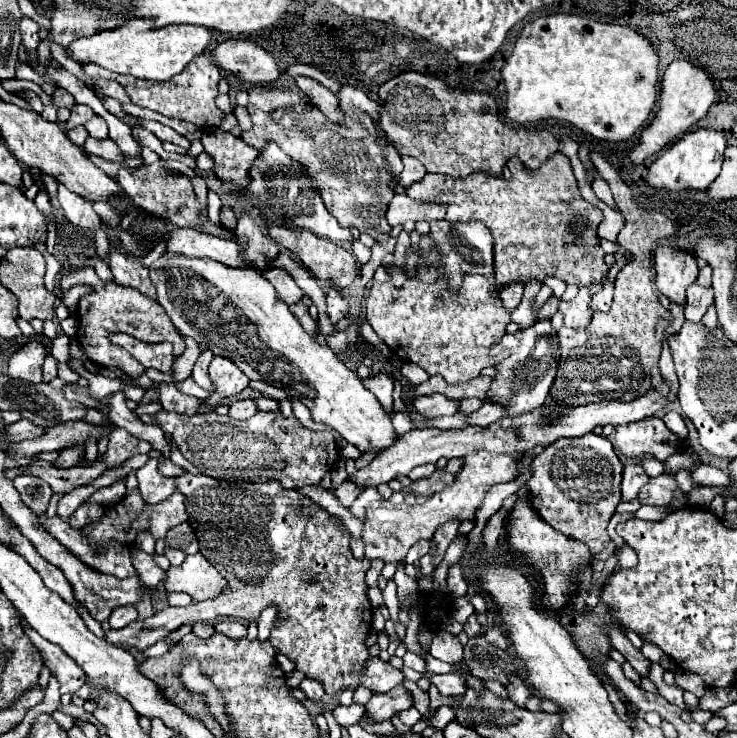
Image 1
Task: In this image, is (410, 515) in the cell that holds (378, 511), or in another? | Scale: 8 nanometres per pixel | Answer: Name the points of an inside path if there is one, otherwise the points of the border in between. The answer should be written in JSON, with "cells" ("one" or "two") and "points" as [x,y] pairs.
{"cells":"one","points":[[394,516]]}

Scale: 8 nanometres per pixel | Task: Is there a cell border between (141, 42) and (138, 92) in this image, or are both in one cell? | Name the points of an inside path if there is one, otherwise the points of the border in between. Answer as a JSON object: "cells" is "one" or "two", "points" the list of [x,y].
{"cells":"two","points":[[82,65],[93,63],[98,67],[117,74],[131,75],[141,80],[165,83],[172,80],[173,76],[183,72],[197,56],[204,53]]}

